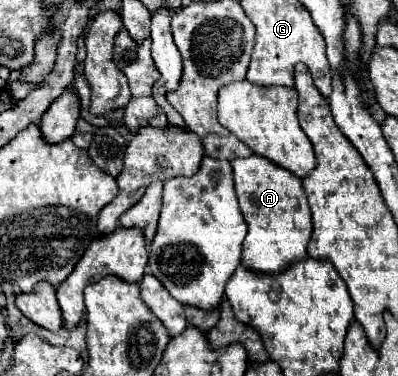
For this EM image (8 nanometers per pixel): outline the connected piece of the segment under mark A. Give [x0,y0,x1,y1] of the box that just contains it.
[230,155,312,273]

